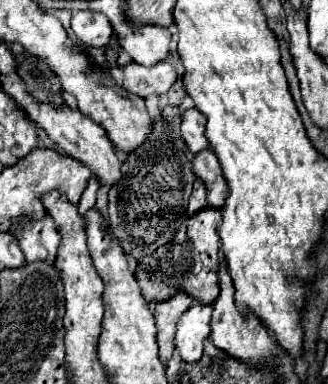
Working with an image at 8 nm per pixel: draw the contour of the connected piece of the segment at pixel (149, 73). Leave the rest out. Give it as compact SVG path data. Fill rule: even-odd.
M130 61L124 67L124 83L122 87L134 95L148 97L148 95L162 95L168 93L168 89L176 81L176 71L164 61L154 67L142 67L134 61Z

